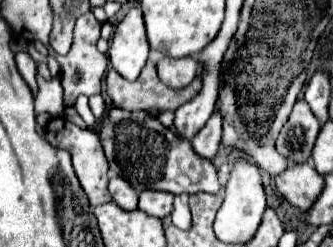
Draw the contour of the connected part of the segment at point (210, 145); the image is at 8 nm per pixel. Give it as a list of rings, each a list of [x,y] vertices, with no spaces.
[[[215,110],[211,114],[211,118],[207,120],[207,124],[193,136],[191,144],[195,148],[195,152],[203,158],[213,158],[217,154],[219,142],[221,142],[221,112]]]

